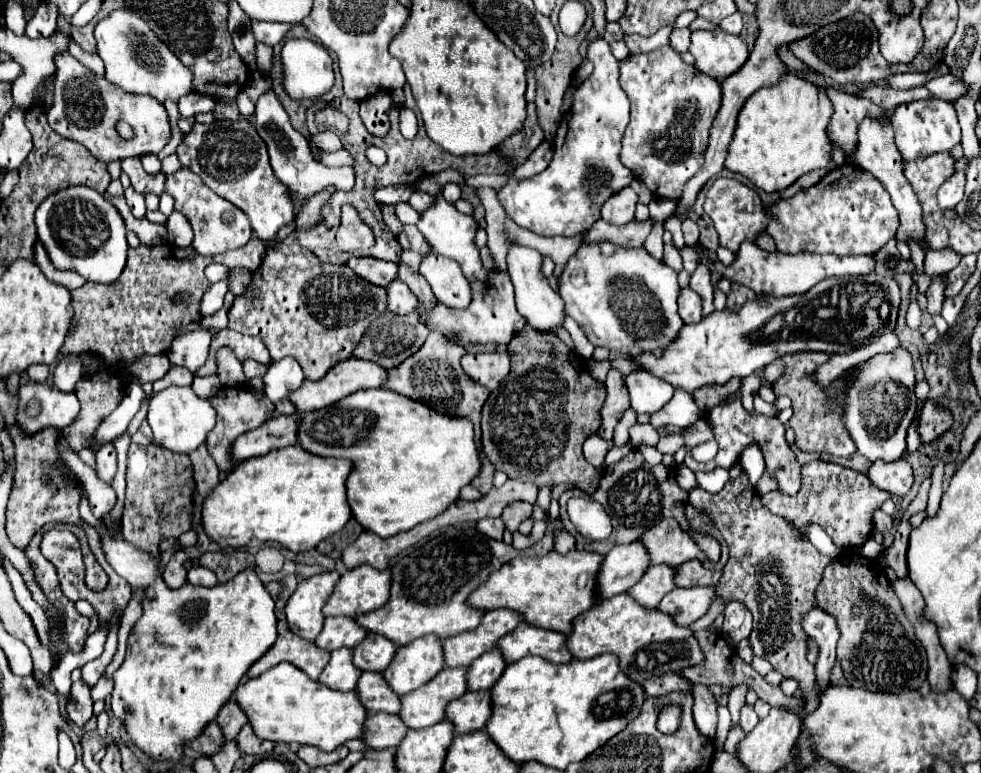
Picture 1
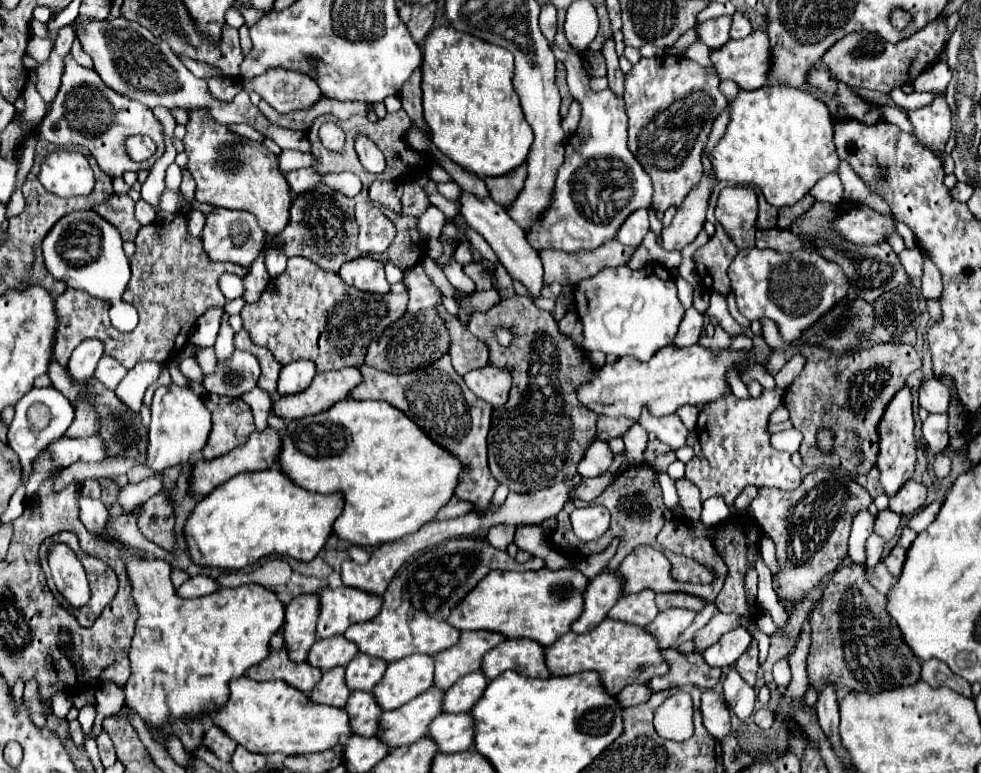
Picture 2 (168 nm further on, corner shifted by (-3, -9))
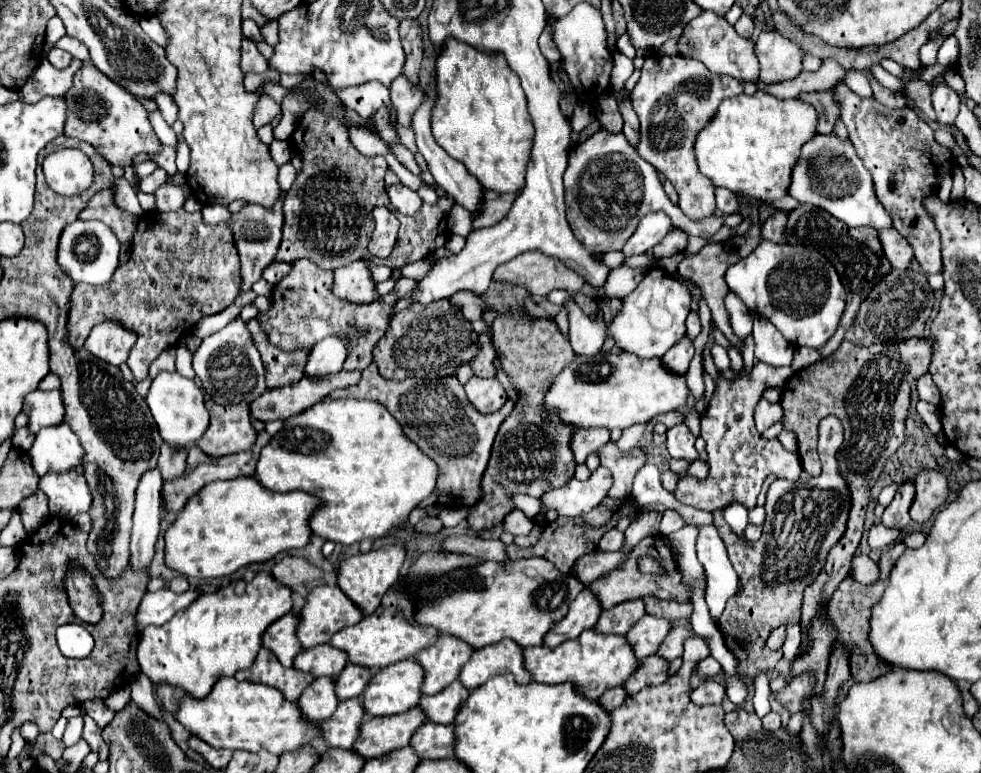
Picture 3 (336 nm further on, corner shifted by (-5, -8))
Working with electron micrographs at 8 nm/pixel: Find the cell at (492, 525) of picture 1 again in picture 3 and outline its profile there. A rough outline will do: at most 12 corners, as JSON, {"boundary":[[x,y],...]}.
{"boundary":[[518,508],[506,514],[502,528],[512,536],[528,534],[534,522]]}

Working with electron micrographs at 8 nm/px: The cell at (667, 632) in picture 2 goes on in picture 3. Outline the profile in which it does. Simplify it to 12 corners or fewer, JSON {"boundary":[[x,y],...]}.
{"boundary":[[646,614],[626,638],[636,658],[658,652],[672,622]]}

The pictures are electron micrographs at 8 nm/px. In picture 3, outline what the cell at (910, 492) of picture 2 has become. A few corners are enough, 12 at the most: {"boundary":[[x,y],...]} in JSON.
{"boundary":[[920,472],[910,518],[926,522],[946,502],[948,484],[938,472]]}

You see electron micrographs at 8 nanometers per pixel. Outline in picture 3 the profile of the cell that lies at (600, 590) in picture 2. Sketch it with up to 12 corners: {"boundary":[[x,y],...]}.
{"boundary":[[584,588],[568,614],[552,626],[544,646],[554,648],[596,626],[600,602]]}

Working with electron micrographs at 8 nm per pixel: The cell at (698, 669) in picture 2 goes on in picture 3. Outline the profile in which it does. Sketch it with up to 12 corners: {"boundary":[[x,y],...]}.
{"boundary":[[658,654],[642,658],[624,684],[628,694],[664,684],[670,664]]}

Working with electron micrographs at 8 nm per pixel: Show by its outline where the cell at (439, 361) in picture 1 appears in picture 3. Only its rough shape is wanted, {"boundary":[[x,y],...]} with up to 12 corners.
{"boundary":[[376,364],[330,398],[384,404],[440,466],[422,506],[472,508],[498,426],[456,376],[392,382]]}

